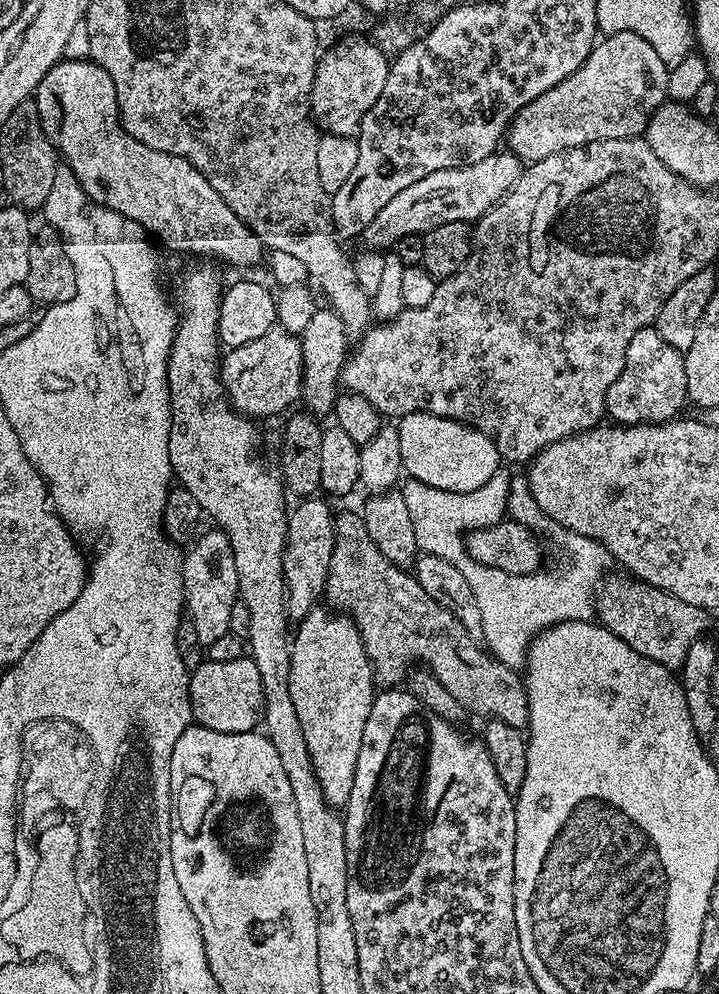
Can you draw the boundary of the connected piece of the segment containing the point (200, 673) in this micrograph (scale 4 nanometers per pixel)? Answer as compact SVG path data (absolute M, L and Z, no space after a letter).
M250 658L216 662L205 659L190 672L188 678L188 698L192 703L192 719L199 727L225 732L228 736L248 734L255 724L259 725L264 711L264 691L262 690L262 674L258 674L258 666Z

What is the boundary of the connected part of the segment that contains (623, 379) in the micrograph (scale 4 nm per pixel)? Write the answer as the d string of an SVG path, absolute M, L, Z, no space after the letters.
M655 326L638 330L626 346L626 362L622 374L610 386L604 395L604 407L607 415L613 416L617 425L639 424L643 422L663 422L673 419L676 412L688 400L686 390L686 366L684 353L679 352L670 342L658 334Z

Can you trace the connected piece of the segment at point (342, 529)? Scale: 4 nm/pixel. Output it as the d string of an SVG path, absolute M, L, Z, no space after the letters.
M359 511L339 512L334 516L332 526L334 548L330 554L330 568L326 583L326 597L341 613L347 614L364 643L368 659L372 662L372 670L377 681L384 686L396 686L408 672L411 664L421 660L427 671L436 677L445 690L459 702L465 713L482 712L491 717L505 721L510 726L524 730L528 727L528 692L525 683L515 671L507 668L503 662L486 651L454 618L450 610L438 606L426 590L416 581L411 571L394 566L378 546L374 546L374 538L370 538L370 530L366 530L366 522Z

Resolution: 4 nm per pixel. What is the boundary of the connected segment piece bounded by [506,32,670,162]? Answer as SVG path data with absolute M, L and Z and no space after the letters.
M633 32L604 36L574 74L512 117L506 129L507 147L523 161L535 162L590 142L639 137L656 109L665 103L669 71L646 38Z

